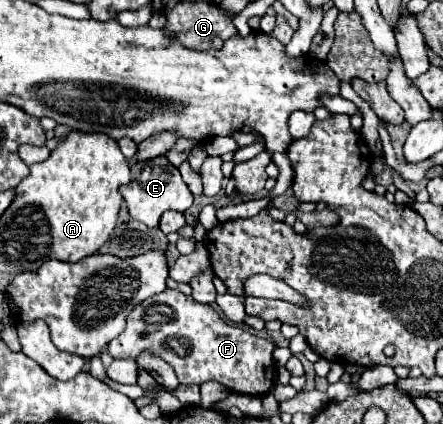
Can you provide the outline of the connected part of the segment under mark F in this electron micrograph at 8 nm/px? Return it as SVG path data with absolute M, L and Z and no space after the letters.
M169 287L139 303L129 313L125 331L105 347L113 359L133 361L139 353L149 351L175 369L179 383L203 385L217 381L233 393L247 395L263 395L273 387L273 349L273 341L219 319L211 305L197 303L193 297Z

